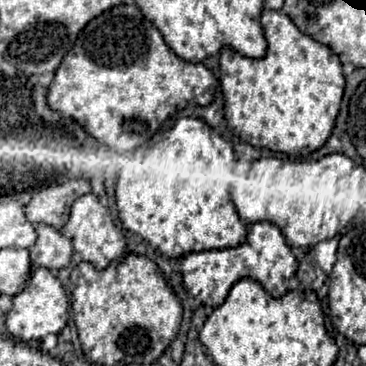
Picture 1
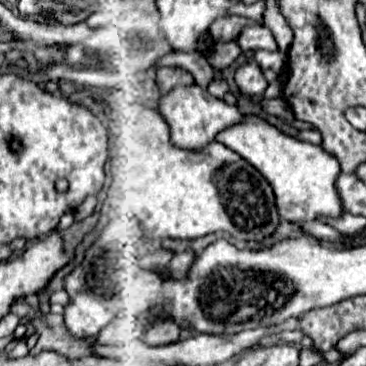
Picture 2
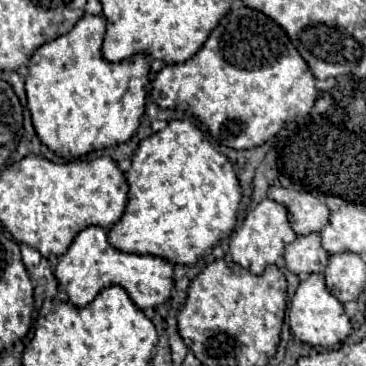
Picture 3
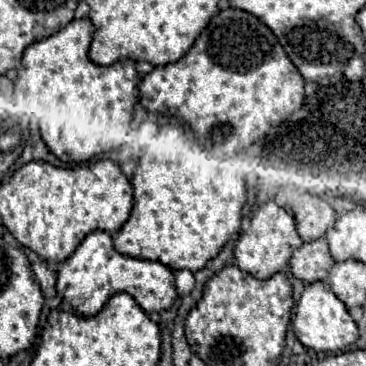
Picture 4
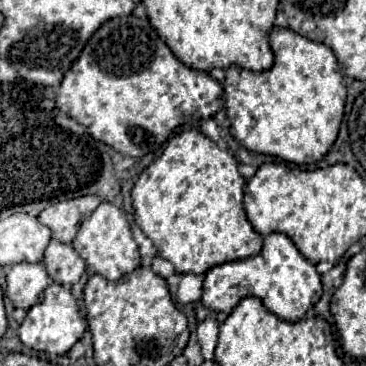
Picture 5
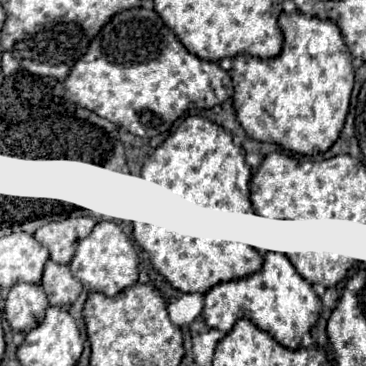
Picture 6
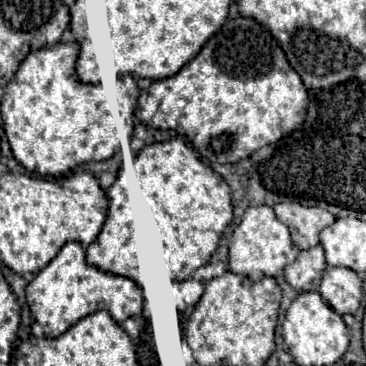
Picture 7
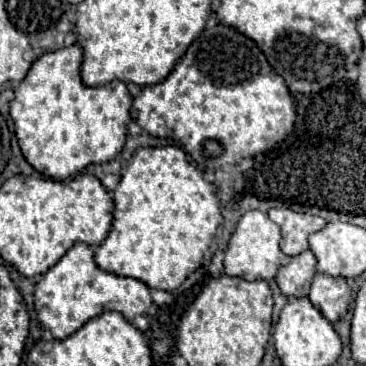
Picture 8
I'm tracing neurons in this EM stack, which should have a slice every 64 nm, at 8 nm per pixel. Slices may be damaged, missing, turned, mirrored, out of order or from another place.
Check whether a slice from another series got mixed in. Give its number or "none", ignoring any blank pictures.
2

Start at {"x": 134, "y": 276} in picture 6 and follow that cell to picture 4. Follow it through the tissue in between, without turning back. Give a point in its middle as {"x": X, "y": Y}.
{"x": 270, "y": 242}

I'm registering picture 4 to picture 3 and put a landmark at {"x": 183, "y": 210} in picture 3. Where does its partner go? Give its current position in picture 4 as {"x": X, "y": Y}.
{"x": 191, "y": 212}

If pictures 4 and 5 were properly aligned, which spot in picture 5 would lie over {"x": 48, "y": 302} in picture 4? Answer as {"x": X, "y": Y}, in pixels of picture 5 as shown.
{"x": 325, "y": 300}

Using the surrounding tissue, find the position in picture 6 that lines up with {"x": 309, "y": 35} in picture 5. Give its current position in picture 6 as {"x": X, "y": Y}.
{"x": 315, "y": 11}

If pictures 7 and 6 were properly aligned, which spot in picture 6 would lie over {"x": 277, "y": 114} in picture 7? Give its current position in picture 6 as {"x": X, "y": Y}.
{"x": 101, "y": 98}

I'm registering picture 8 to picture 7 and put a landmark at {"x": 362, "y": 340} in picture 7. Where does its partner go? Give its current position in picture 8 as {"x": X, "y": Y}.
{"x": 353, "y": 342}

